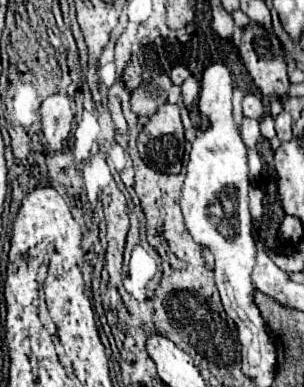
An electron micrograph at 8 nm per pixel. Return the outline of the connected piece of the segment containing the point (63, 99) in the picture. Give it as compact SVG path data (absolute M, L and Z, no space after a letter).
M50 95L48 99L44 99L42 107L40 107L40 115L42 115L42 129L44 135L50 143L50 147L56 151L60 151L64 147L64 141L70 135L72 129L72 109L70 109L70 101L66 95Z

